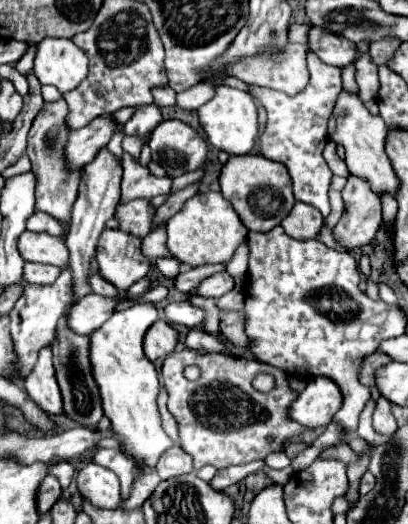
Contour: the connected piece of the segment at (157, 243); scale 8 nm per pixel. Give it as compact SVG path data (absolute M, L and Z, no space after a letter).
M166 224L159 226L157 232L151 232L143 238L141 252L143 252L143 256L147 256L147 260L151 260L149 276L155 274L155 260L157 258L173 258L171 252L167 252Z

